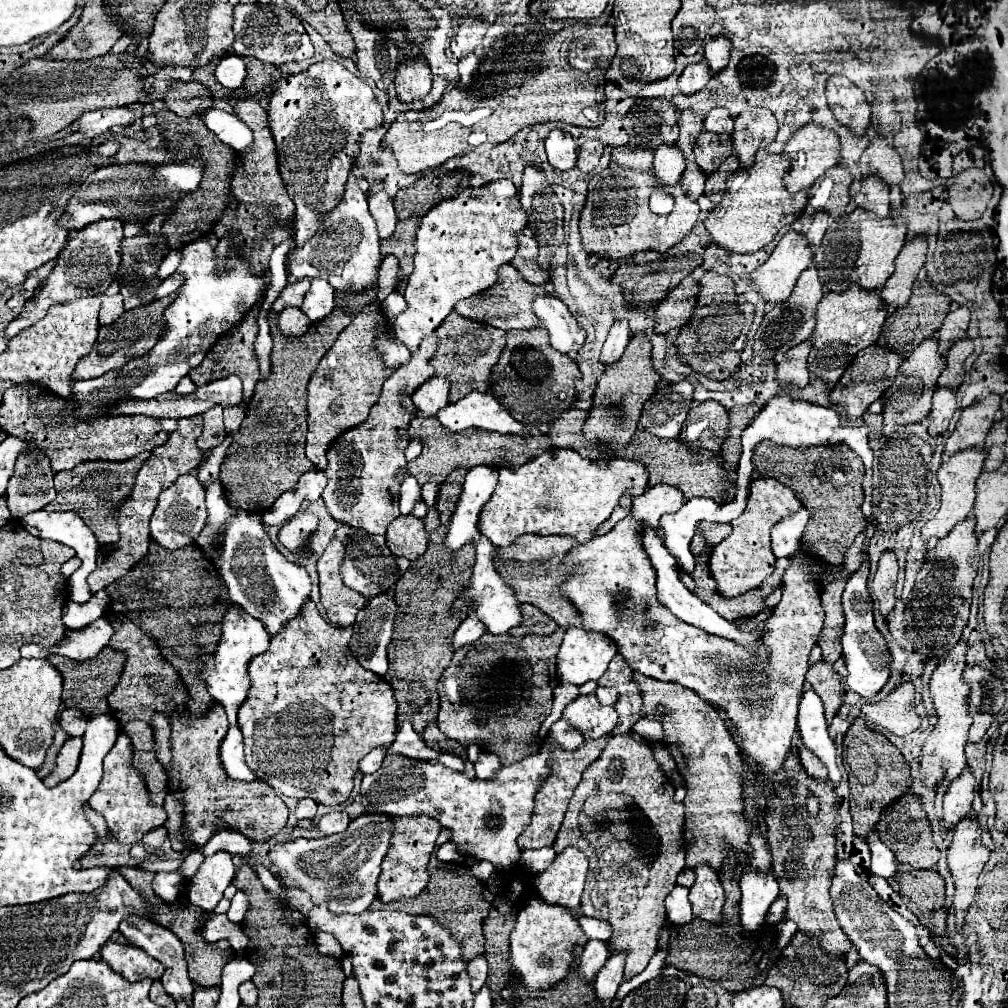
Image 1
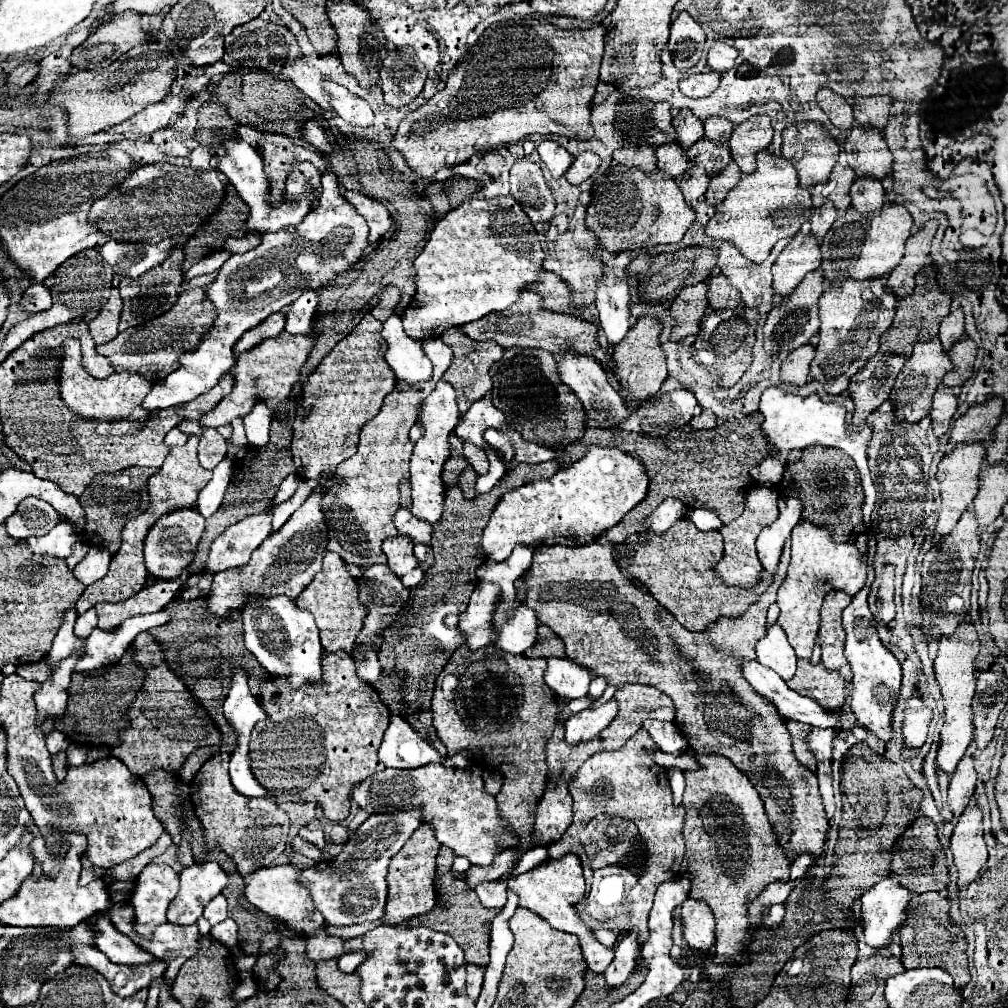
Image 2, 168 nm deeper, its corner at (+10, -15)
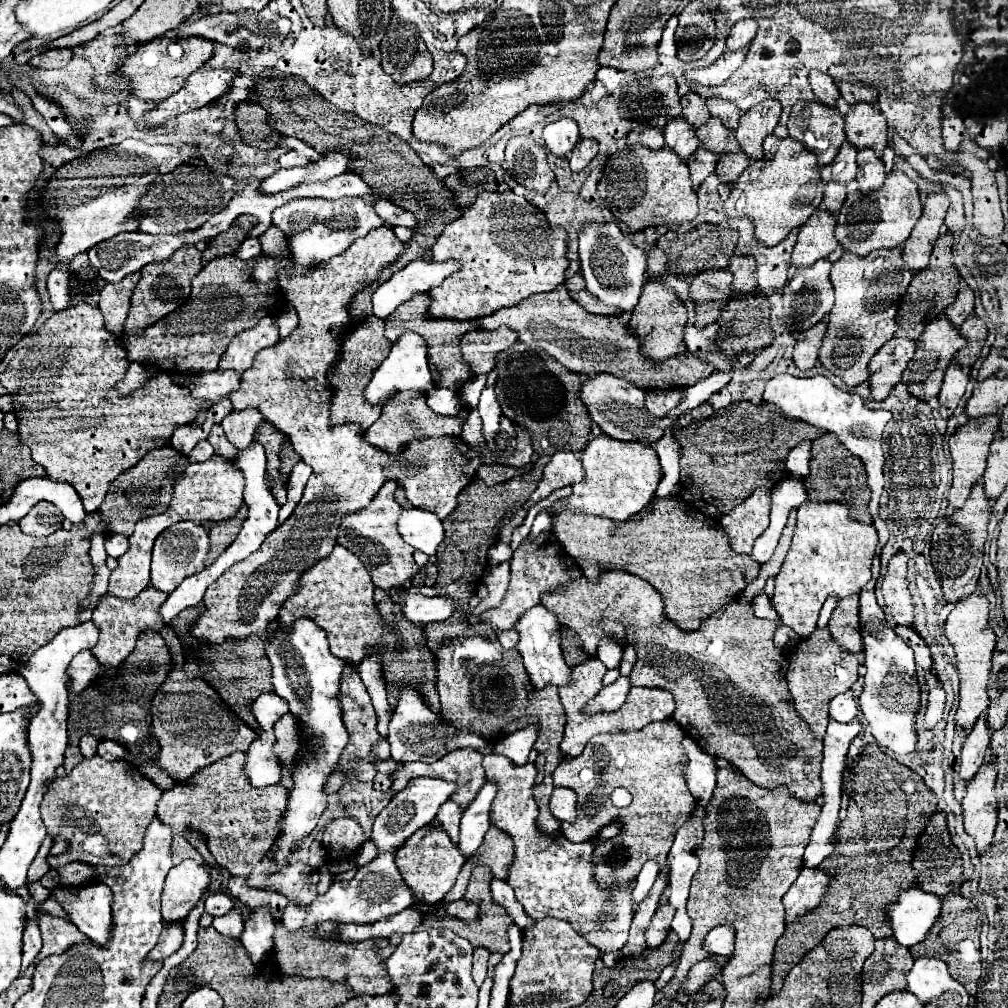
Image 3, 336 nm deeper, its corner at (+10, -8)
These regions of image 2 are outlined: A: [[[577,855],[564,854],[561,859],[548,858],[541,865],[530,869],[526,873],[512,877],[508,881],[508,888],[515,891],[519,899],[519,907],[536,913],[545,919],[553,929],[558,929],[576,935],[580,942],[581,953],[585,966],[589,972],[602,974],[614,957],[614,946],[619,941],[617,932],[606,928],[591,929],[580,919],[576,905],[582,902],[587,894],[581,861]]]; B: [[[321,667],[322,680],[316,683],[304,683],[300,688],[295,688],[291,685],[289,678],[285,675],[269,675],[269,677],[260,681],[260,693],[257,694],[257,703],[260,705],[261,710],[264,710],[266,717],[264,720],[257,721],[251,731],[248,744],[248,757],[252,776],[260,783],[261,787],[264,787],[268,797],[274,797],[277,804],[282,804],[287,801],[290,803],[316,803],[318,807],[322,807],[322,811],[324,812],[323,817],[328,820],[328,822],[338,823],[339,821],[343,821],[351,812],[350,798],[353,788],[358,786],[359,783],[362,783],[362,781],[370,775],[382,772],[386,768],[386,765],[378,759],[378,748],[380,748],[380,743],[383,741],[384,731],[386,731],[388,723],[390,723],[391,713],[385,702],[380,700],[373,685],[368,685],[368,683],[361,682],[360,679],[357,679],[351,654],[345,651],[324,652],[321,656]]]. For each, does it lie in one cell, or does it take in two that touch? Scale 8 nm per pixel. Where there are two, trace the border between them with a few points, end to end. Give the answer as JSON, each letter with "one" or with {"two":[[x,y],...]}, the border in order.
{"A":{"two":[[593,929],[592,935],[600,943],[612,948]]},"B":"one"}

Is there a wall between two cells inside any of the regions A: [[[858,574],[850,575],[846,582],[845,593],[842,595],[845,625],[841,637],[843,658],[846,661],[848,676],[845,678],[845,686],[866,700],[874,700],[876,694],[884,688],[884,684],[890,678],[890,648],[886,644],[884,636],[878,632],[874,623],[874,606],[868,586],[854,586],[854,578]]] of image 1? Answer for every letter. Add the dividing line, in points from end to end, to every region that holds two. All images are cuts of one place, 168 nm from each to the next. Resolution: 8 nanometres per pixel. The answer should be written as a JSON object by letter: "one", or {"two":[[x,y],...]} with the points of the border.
{"A":"one"}

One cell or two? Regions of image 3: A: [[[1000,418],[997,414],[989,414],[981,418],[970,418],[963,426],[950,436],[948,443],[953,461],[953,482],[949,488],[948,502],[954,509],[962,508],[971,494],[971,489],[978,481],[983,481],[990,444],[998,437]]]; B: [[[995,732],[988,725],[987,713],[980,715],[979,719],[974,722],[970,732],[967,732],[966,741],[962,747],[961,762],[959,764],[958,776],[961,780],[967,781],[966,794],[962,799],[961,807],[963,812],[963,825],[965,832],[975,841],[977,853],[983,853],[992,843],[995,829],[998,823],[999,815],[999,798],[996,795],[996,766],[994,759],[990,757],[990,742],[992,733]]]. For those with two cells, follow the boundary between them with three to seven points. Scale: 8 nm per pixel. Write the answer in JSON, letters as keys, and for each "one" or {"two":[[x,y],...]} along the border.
{"A":"one","B":{"two":[[988,754],[983,764],[967,781]]}}

